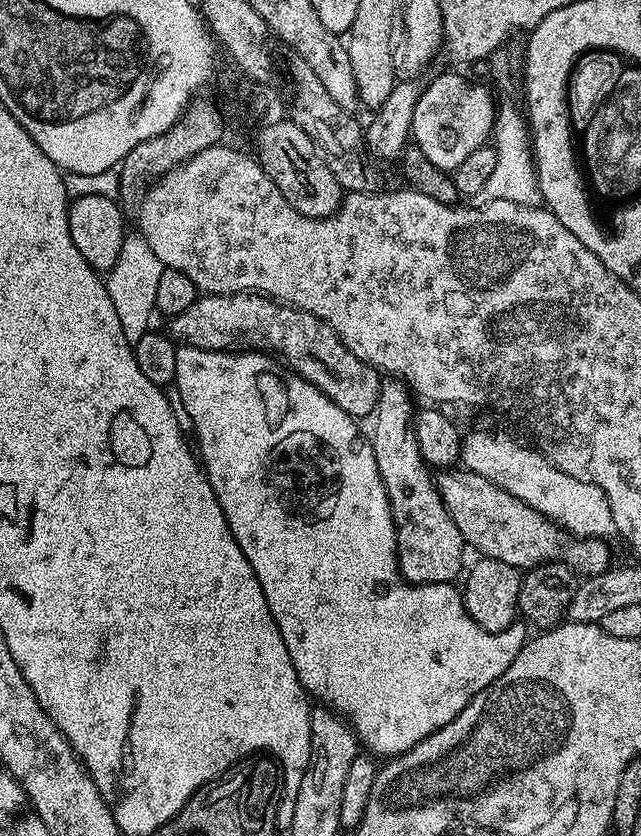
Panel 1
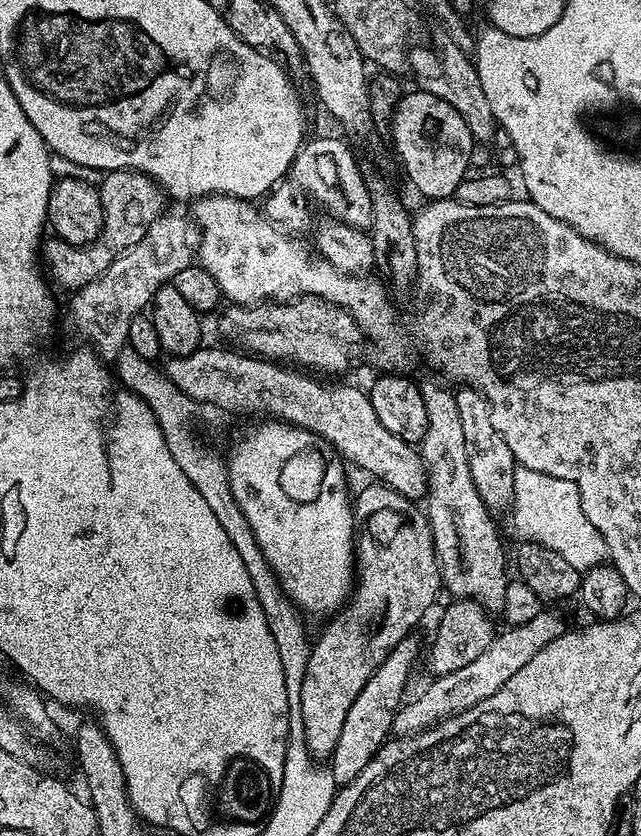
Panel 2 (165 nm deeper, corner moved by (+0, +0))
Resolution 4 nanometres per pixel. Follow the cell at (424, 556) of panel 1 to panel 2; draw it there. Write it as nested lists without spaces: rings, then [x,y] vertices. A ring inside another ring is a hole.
[[[368,482],[360,493],[354,496],[354,512],[358,517],[358,535],[354,541],[354,587],[351,596],[348,597],[339,613],[327,621],[328,626],[320,637],[315,637],[310,654],[310,662],[306,662],[306,678],[302,678],[302,728],[304,730],[304,741],[310,750],[310,754],[317,762],[324,762],[331,757],[334,746],[338,746],[338,738],[342,734],[342,726],[346,723],[346,714],[350,714],[350,706],[354,706],[354,698],[362,694],[362,686],[370,682],[374,670],[386,662],[390,650],[398,646],[406,637],[413,635],[416,623],[427,614],[432,608],[432,603],[436,600],[436,595],[442,592],[442,581],[440,579],[440,563],[436,561],[436,550],[434,548],[434,538],[430,530],[430,522],[423,507],[417,506],[413,501],[407,500],[402,494],[398,494],[379,482]]]

